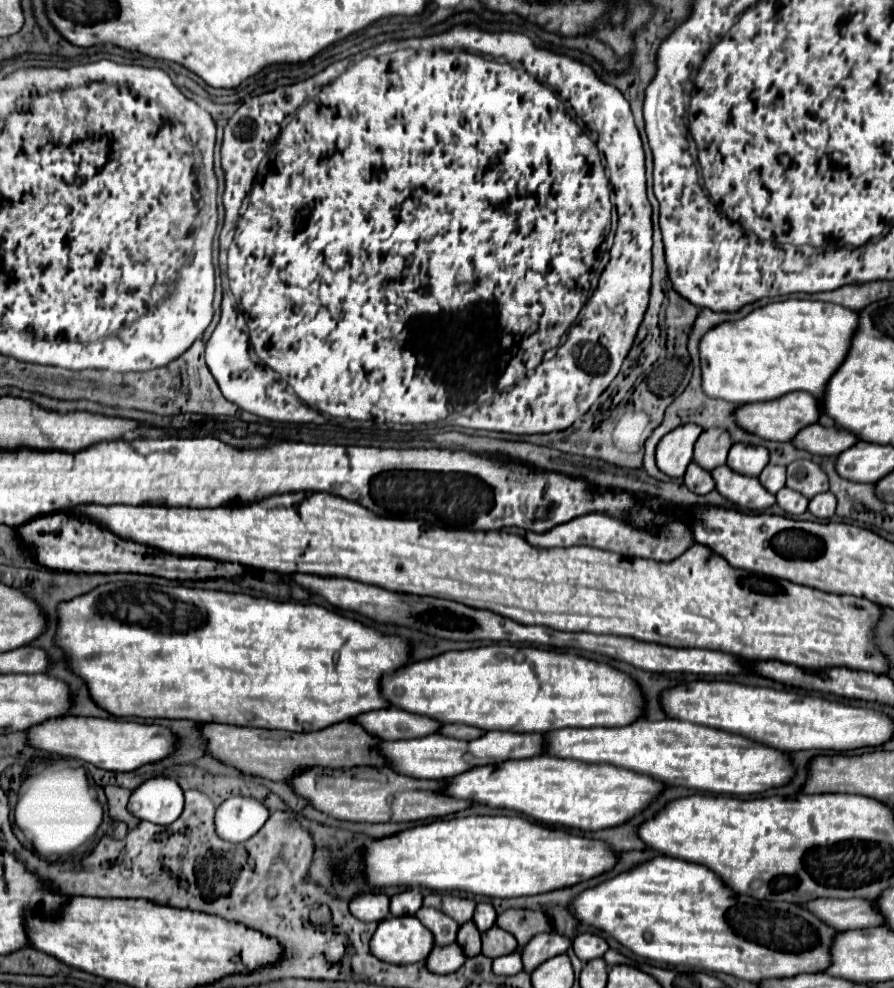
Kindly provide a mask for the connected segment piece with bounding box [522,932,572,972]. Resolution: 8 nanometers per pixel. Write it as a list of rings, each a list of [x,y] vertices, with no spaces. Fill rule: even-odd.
[[[544,932],[536,934],[526,946],[524,946],[524,970],[532,972],[536,966],[540,966],[540,960],[548,960],[552,956],[564,954],[572,946],[572,940],[558,934],[558,932]]]

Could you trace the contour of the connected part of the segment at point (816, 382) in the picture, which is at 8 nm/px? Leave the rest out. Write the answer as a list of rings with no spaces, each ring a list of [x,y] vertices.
[[[784,300],[754,310],[738,322],[724,322],[712,328],[700,342],[700,364],[702,364],[702,388],[712,398],[722,398],[736,404],[768,402],[788,392],[806,390],[820,400],[832,374],[844,362],[852,334],[858,326],[858,312],[838,304],[814,302],[814,300]]]

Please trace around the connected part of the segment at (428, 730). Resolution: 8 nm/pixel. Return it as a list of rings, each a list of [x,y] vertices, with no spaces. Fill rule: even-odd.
[[[386,708],[368,712],[354,722],[362,724],[366,732],[382,738],[382,740],[412,740],[424,738],[428,734],[436,734],[442,722],[432,720],[428,716],[412,716],[400,708]]]

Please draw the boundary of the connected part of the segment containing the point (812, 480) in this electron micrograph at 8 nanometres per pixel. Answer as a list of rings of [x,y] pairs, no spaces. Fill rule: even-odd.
[[[794,460],[788,464],[786,486],[804,494],[806,498],[814,498],[816,494],[828,490],[828,476],[812,460]]]

